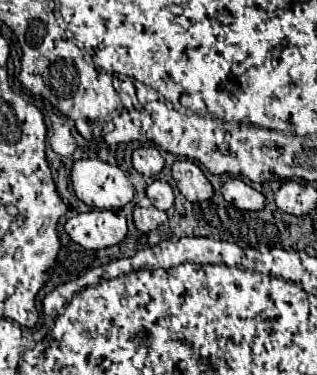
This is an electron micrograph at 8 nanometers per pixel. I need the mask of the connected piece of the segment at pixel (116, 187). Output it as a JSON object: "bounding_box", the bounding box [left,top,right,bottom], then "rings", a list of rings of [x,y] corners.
{"bounding_box":[72,159,134,209],"rings":[[[82,159],[72,165],[72,187],[80,201],[96,209],[124,207],[134,199],[134,187],[122,169],[102,159]]]}

